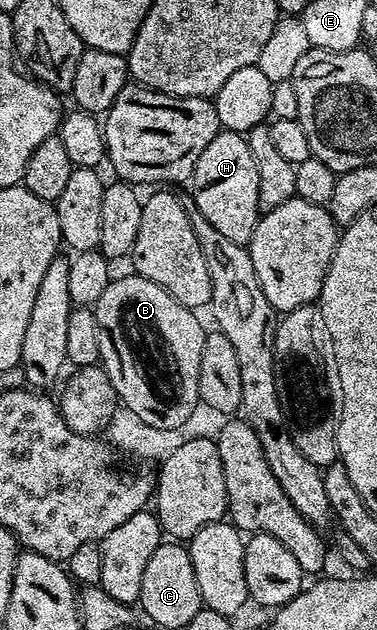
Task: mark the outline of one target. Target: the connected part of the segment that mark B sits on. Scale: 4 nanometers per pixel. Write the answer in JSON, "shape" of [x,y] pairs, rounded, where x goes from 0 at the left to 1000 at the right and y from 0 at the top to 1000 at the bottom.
{"shape":[[[337,433],[321,443],[300,441],[281,452],[281,459],[271,459],[271,471],[260,471],[260,478],[249,484],[249,498],[255,513],[265,517],[265,568],[276,589],[292,598],[292,605],[308,619],[310,635],[321,641],[340,644],[345,649],[366,656],[377,668],[387,675],[408,676],[419,681],[462,681],[464,676],[483,675],[493,662],[504,660],[507,646],[531,632],[531,619],[525,617],[525,592],[531,590],[531,575],[536,573],[536,548],[541,546],[541,533],[546,519],[531,514],[531,506],[517,492],[507,487],[485,487],[456,467],[440,459],[430,459],[408,446],[398,446],[387,440],[358,433]]]}

